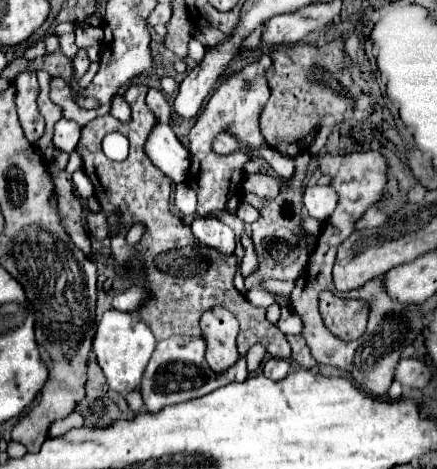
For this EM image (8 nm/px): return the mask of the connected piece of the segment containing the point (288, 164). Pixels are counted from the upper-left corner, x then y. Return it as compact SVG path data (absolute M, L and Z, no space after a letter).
M263 147L255 155L265 157L269 161L269 165L273 167L273 171L279 177L283 177L283 179L289 179L293 175L293 171L295 171L295 159L293 157L287 157L287 155L281 155L275 149L271 149L271 147Z

